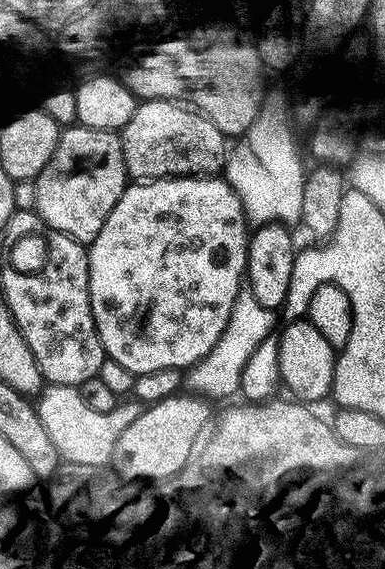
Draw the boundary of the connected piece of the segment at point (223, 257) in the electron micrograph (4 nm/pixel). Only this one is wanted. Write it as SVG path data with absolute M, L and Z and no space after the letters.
M222 176L214 177L172 177L165 181L149 181L146 183L132 184L125 191L125 195L121 199L121 203L117 203L117 207L113 207L113 215L109 215L109 219L105 223L105 227L101 231L101 235L97 235L94 245L90 246L91 254L91 306L93 307L93 319L97 323L97 331L101 335L101 343L103 350L107 353L110 360L121 363L121 367L125 367L128 373L134 373L136 378L143 375L153 375L154 373L169 372L171 370L190 371L213 351L213 347L217 347L217 343L221 339L221 335L225 335L225 327L229 327L229 319L235 310L235 304L239 298L239 294L244 292L245 278L247 275L247 254L251 251L252 234L249 232L249 224L246 213L243 210L241 199L238 198L237 191Z

